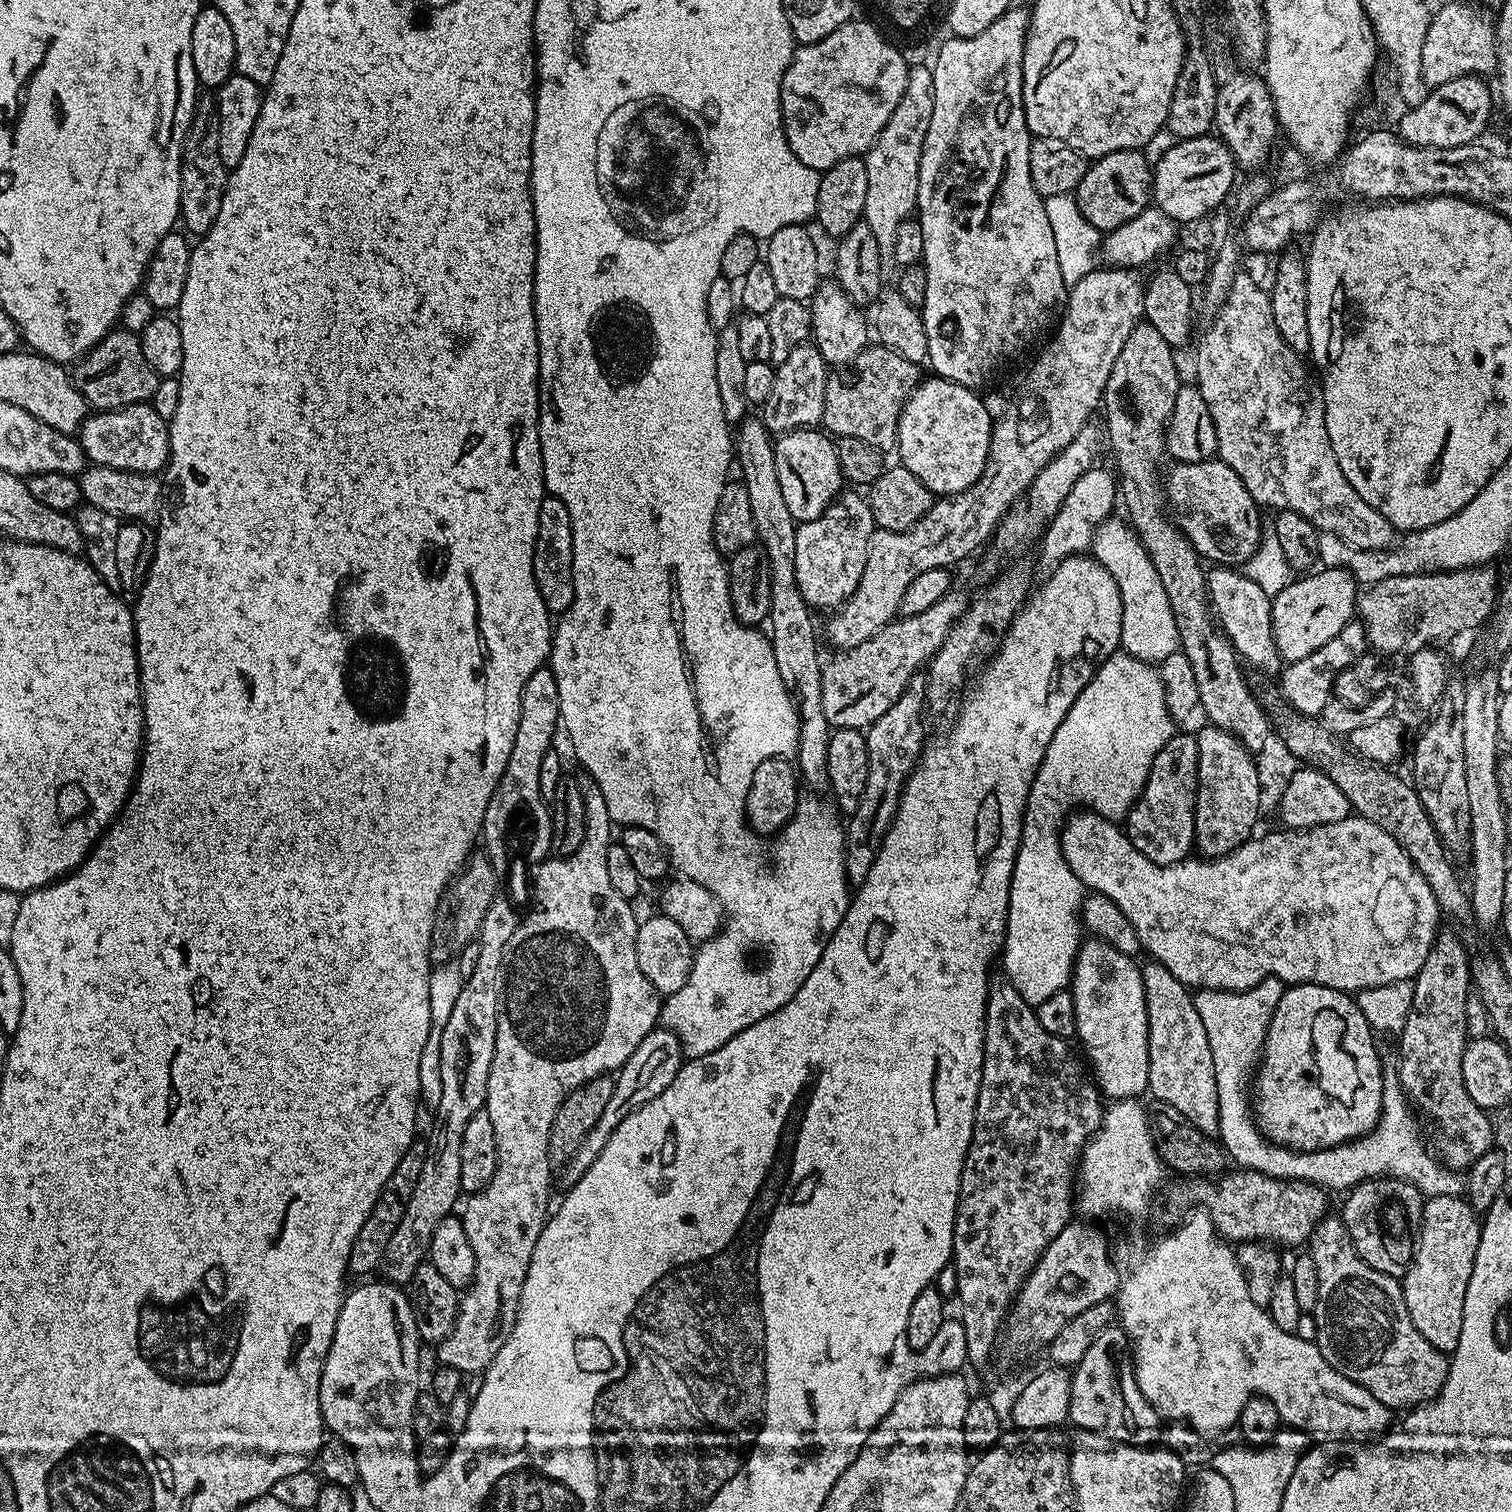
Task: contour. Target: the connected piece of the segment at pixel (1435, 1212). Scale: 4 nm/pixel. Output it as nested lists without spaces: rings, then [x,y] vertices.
[[[1464,1196],[1425,1199],[1420,1235],[1416,1238],[1416,1253],[1407,1274],[1402,1277],[1410,1322],[1414,1322],[1418,1334],[1422,1334],[1430,1346],[1445,1354],[1452,1354],[1465,1339],[1462,1314],[1466,1306],[1466,1286],[1470,1286],[1470,1274],[1474,1274],[1481,1223],[1481,1217]]]

